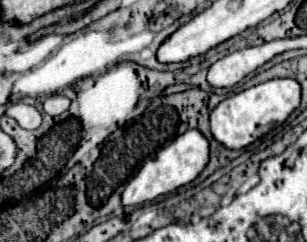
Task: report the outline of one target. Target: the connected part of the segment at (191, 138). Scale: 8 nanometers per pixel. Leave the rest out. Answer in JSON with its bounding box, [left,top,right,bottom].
[121,129,209,205]

